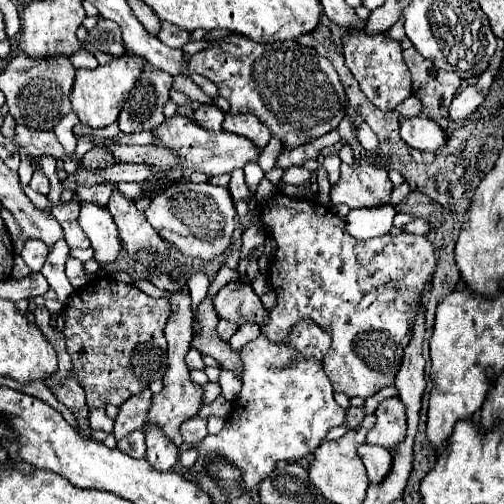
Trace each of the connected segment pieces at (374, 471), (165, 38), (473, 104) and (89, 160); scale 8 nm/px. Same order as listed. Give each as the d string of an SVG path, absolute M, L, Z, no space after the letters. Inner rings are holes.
M369 443L359 447L359 455L367 467L371 483L385 481L385 477L389 475L389 469L393 465L393 455L387 449L381 449L381 447L369 445Z
M167 21L161 23L161 29L157 31L157 37L159 37L161 43L165 43L169 47L179 47L179 49L189 41L189 33L187 31L181 31L173 23L167 23Z
M475 85L465 87L451 103L449 107L449 121L453 123L461 123L463 119L467 119L485 99L485 93L481 93Z
M93 147L89 153L85 153L83 157L83 165L89 169L99 169L99 167L109 167L113 165L115 159L113 155L105 149L105 147Z

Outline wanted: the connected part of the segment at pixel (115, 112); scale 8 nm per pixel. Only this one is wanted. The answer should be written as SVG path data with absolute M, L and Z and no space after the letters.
M117 57L109 61L107 65L99 65L97 69L77 69L75 83L69 95L71 109L79 117L81 123L87 123L91 127L107 127L117 121L121 107L125 105L129 91L135 85L135 79L141 75L143 61L141 57Z

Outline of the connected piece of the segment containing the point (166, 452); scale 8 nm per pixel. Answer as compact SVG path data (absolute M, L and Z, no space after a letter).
M147 425L145 435L147 435L147 461L159 471L173 471L179 459L179 449L173 445L173 441L157 425Z

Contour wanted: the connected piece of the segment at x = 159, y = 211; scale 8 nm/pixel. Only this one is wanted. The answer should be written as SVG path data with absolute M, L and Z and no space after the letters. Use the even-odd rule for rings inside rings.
M177 183L165 189L165 193L153 197L151 205L145 209L145 215L151 227L163 239L175 245L183 255L197 257L201 261L213 261L223 255L229 249L233 231L237 227L229 189L211 183Z

